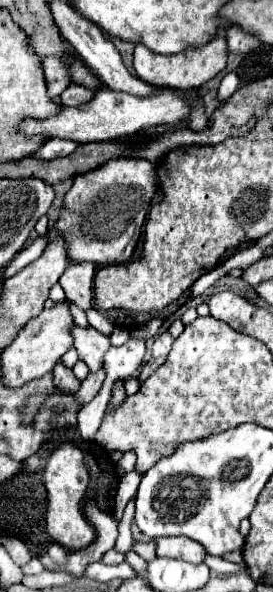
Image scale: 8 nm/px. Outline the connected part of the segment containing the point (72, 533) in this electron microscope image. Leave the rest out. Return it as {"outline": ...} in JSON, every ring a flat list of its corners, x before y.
{"outline":[[72,442,57,447,45,465,45,487,47,487,47,531,65,549,83,549,95,539,95,529,83,513,85,491,89,485,89,471,83,461,83,453]]}

